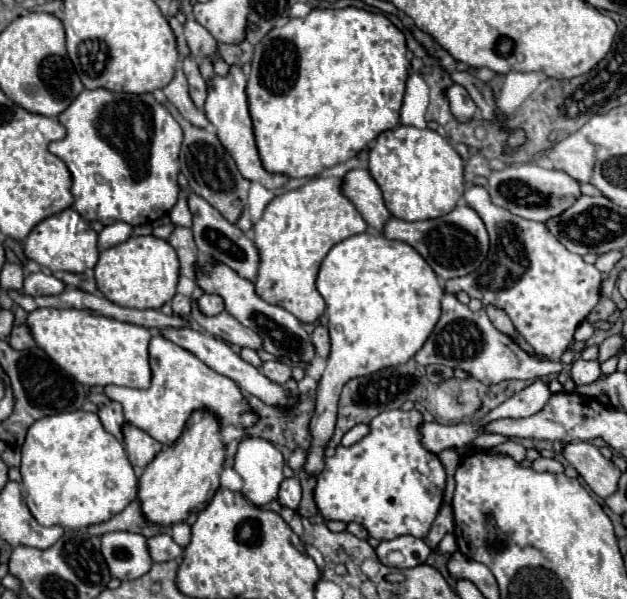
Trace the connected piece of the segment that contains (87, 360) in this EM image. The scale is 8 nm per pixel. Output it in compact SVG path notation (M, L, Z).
M76 308L32 310L26 318L26 326L32 332L38 348L42 348L60 368L64 368L64 372L74 376L84 386L150 386L148 342L152 334L148 328Z

